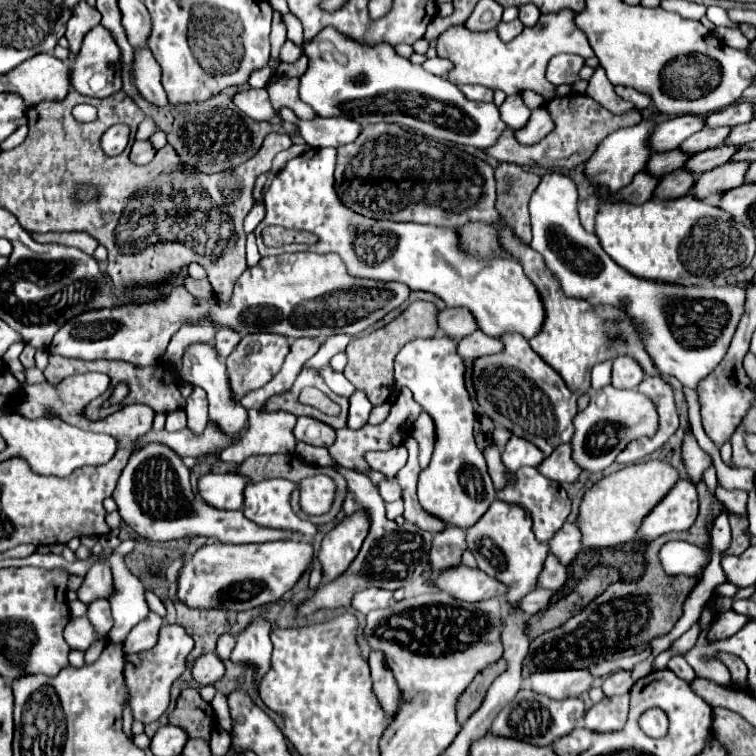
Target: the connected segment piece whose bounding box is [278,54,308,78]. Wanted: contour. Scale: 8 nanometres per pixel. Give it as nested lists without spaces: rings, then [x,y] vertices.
[[[302,54],[296,62],[292,62],[292,64],[280,64],[280,68],[278,68],[278,72],[280,72],[280,76],[302,76],[304,72],[306,72],[306,66],[308,66],[308,62],[306,62],[306,54]]]

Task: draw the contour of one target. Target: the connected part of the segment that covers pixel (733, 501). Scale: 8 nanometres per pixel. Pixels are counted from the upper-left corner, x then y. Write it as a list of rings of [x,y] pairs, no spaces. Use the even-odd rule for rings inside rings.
[[[717,484],[715,496],[716,498],[725,505],[725,507],[730,511],[738,515],[746,516],[747,515],[747,499],[748,492],[745,490],[726,490],[723,487]],[[724,490],[728,494],[724,494]]]

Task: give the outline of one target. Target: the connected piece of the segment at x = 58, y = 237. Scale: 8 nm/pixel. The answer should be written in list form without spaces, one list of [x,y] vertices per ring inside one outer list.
[[[48,232],[48,234],[32,234],[32,238],[40,244],[62,244],[62,246],[74,246],[86,254],[92,254],[98,246],[92,236],[86,236],[84,232]]]

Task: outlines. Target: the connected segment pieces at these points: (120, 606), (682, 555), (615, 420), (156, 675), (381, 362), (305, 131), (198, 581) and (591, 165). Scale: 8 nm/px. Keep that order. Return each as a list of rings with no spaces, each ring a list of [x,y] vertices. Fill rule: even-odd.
[[[136,540],[122,542],[116,548],[114,556],[102,560],[112,566],[112,578],[114,578],[112,594],[108,596],[108,602],[112,606],[112,618],[114,618],[114,626],[108,632],[110,644],[124,644],[126,634],[150,612],[144,600],[142,582],[124,566],[124,554],[128,550],[134,550],[134,546],[136,546]]]
[[[669,541],[660,548],[660,564],[670,576],[690,576],[698,582],[710,562],[708,550],[702,546],[694,546],[684,541]]]
[[[612,386],[602,388],[590,396],[588,406],[574,418],[574,436],[572,436],[572,460],[588,472],[606,470],[614,458],[626,448],[628,442],[642,436],[652,436],[656,432],[658,416],[654,404],[636,390],[616,390]]]
[[[164,624],[160,628],[158,644],[152,650],[140,652],[138,658],[134,658],[134,660],[126,660],[124,678],[126,678],[126,686],[130,692],[130,706],[132,706],[134,720],[150,724],[166,712],[166,708],[170,704],[170,688],[172,688],[174,680],[180,678],[180,674],[184,672],[186,656],[190,654],[192,646],[194,646],[194,642],[182,626]]]
[[[410,304],[388,326],[384,326],[376,332],[352,338],[348,348],[346,348],[348,364],[344,368],[344,376],[358,390],[362,390],[374,406],[388,402],[390,394],[392,394],[392,388],[394,388],[394,356],[400,352],[400,348],[406,342],[410,342],[414,338],[434,338],[436,332],[438,332],[436,316],[438,316],[438,308],[434,304]]]
[[[314,116],[312,120],[298,120],[294,118],[292,122],[296,124],[304,142],[312,148],[338,148],[348,142],[354,142],[360,134],[360,124],[354,120],[346,120],[342,116],[332,116],[332,118],[320,118]]]
[[[280,540],[266,544],[206,544],[190,558],[182,558],[178,572],[178,598],[196,610],[246,612],[278,602],[300,580],[312,562],[312,544],[306,540]]]
[[[642,120],[640,124],[632,126],[632,128],[624,128],[624,130],[616,130],[610,136],[606,136],[596,152],[584,162],[584,176],[594,184],[594,186],[604,186],[608,192],[616,192],[624,186],[628,186],[634,178],[636,172],[644,170],[648,158],[650,158],[650,150],[648,150],[648,142],[646,138],[650,136],[654,124],[650,120]]]

